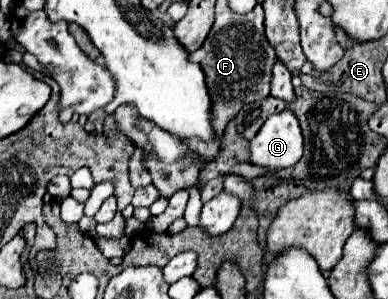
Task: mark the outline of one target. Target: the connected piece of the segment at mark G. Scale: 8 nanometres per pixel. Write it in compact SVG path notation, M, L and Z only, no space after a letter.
M283 110L265 120L259 134L249 144L249 162L269 172L289 168L303 156L303 136L297 116Z

